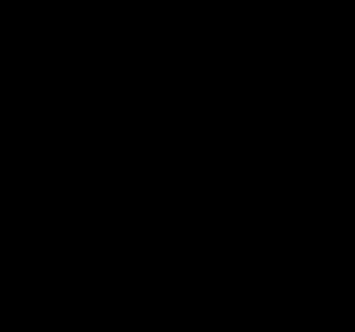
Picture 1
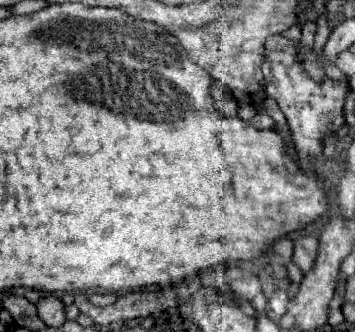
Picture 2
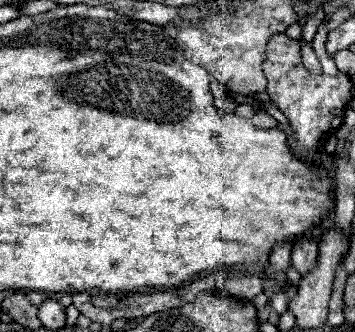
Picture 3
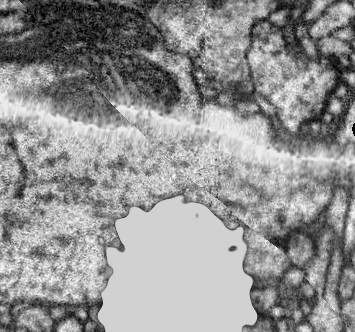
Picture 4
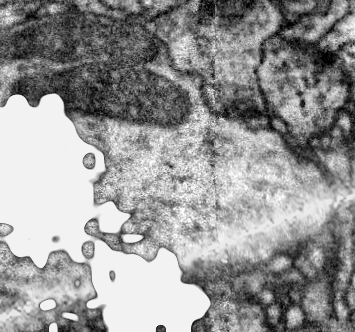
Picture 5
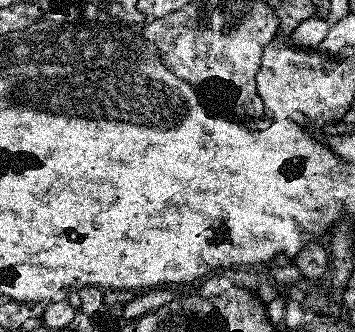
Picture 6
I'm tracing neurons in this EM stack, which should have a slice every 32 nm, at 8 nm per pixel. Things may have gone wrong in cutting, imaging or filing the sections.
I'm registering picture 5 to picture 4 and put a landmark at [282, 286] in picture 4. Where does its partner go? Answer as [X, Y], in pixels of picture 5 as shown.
[272, 269]

